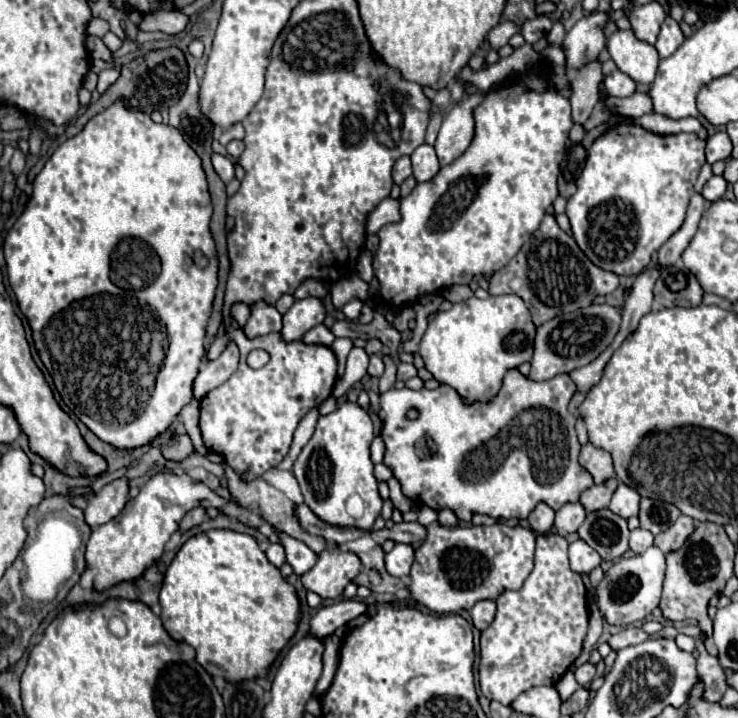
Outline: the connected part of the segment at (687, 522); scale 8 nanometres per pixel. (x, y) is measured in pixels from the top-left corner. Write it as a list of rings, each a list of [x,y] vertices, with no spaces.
[[[680,515],[676,523],[668,527],[668,531],[662,531],[654,537],[654,545],[660,547],[664,553],[676,551],[678,547],[682,547],[682,543],[690,537],[692,531],[694,531],[694,519],[688,515]]]

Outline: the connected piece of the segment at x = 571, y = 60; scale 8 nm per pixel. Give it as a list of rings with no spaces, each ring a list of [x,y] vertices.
[[[594,11],[582,17],[564,39],[564,53],[568,59],[568,69],[580,69],[584,63],[596,59],[606,45],[604,27],[608,23],[608,13]]]

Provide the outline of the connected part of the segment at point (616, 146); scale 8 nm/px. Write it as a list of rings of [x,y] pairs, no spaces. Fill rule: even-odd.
[[[618,123],[614,127],[610,127],[604,135],[600,135],[592,147],[588,149],[588,159],[586,159],[586,165],[576,181],[576,193],[568,199],[568,207],[566,207],[566,215],[570,217],[570,225],[572,225],[572,233],[574,233],[574,239],[578,243],[578,247],[586,253],[586,257],[606,269],[606,271],[612,271],[616,275],[638,275],[642,273],[648,265],[650,265],[650,255],[662,247],[684,223],[684,217],[686,217],[686,207],[688,207],[688,201],[690,201],[690,195],[694,193],[694,183],[698,179],[698,173],[700,173],[700,167],[706,163],[706,157],[704,157],[704,147],[706,147],[706,141],[702,141],[696,133],[674,133],[674,135],[656,135],[652,131],[646,131],[644,127],[640,125],[634,125],[634,123]]]

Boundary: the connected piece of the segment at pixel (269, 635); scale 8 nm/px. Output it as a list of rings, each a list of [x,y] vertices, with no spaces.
[[[230,529],[198,533],[178,549],[162,581],[160,607],[160,617],[168,635],[192,645],[196,649],[196,661],[210,675],[222,675],[228,681],[264,677],[280,649],[294,635],[300,615],[296,589],[280,575],[280,569],[266,559],[256,539]]]

